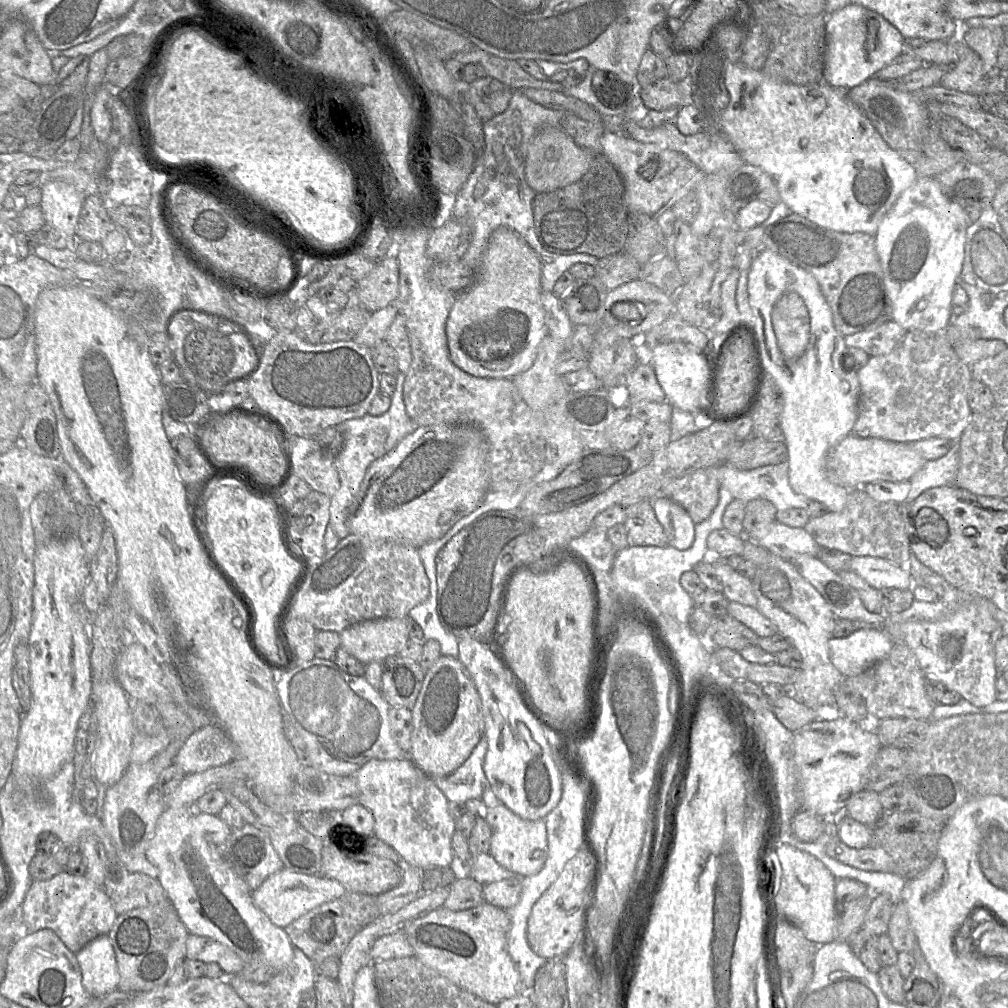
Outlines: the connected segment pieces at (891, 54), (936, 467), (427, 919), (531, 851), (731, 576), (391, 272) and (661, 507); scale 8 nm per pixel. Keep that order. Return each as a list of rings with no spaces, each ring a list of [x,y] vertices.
[[[858,4],[832,13],[826,22],[824,81],[837,89],[852,89],[873,77],[907,49],[907,40],[881,14]]]
[[[956,440],[946,455],[928,461],[910,480],[911,490],[905,499],[911,503],[924,491],[954,485],[959,466],[959,443]]]
[[[484,902],[462,911],[442,906],[408,923],[403,930],[422,963],[459,988],[497,1005],[523,993],[520,973],[507,948],[510,924],[506,910]]]
[[[500,803],[494,808],[485,808],[483,817],[491,829],[489,854],[498,864],[515,876],[531,876],[543,867],[548,856],[547,829],[544,819],[524,820]]]
[[[714,561],[713,565],[722,585],[722,593],[728,601],[756,608],[757,599],[751,579],[743,577],[726,563]]]
[[[393,253],[376,261],[371,272],[357,283],[355,303],[375,312],[395,303],[399,294],[399,265]]]
[[[666,497],[653,499],[653,510],[665,532],[668,545],[678,550],[688,549],[695,538],[695,523],[687,511]]]

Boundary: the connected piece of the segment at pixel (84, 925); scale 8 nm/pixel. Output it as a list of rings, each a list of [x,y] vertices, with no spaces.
[[[65,869],[50,879],[33,880],[22,902],[27,931],[50,929],[74,954],[96,937],[106,935],[117,916],[104,888],[94,885],[85,875],[73,875]]]

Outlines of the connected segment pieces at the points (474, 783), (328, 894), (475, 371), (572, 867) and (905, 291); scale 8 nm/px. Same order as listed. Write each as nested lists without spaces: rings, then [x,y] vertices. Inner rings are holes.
[[[483,735],[470,756],[446,777],[431,776],[448,801],[466,802],[480,799],[487,784],[483,765],[487,752],[487,739]]]
[[[282,869],[269,876],[254,890],[252,898],[255,905],[268,916],[272,923],[284,929],[300,916],[346,893],[348,893],[346,888],[336,880]]]
[[[500,226],[491,234],[481,263],[474,268],[476,282],[457,294],[446,321],[451,361],[467,374],[478,378],[510,378],[527,371],[534,363],[537,348],[548,335],[541,303],[541,261],[536,251],[515,230]]]
[[[583,846],[565,863],[558,878],[533,905],[527,923],[527,941],[538,956],[562,958],[577,940],[585,889],[592,869],[593,858]]]
[[[918,177],[879,224],[875,248],[892,320],[906,331],[944,331],[951,323],[952,291],[960,275],[966,239],[964,208],[947,199],[934,177]]]

